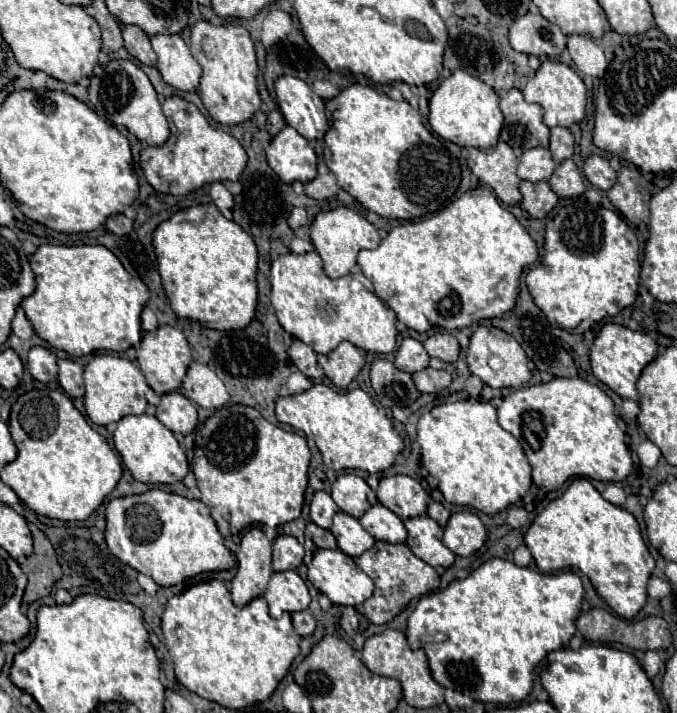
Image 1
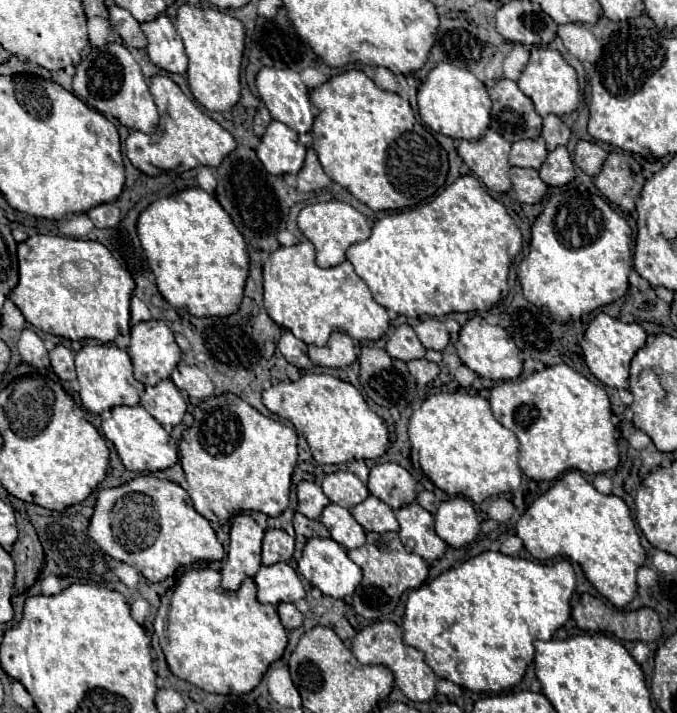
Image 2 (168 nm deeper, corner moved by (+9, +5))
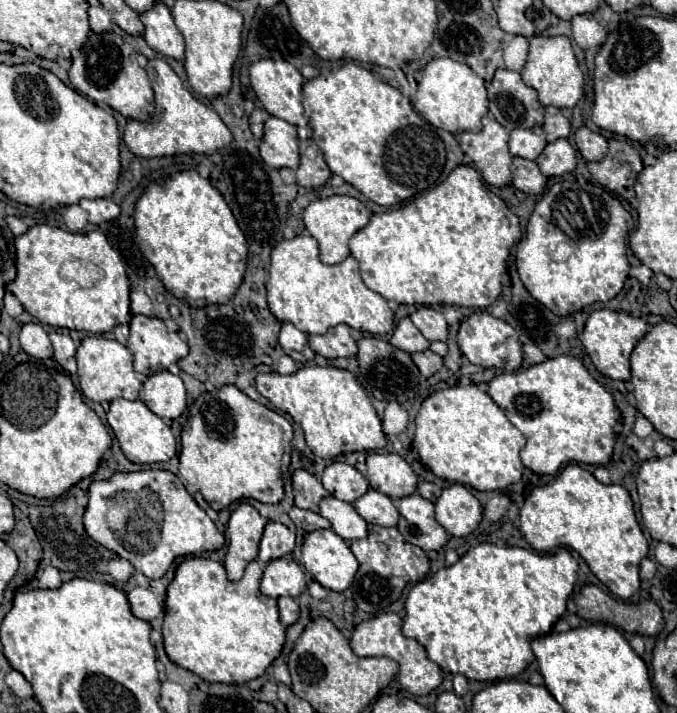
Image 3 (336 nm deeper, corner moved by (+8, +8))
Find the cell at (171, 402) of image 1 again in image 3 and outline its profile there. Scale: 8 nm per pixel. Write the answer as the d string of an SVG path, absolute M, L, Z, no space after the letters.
M158 371L144 381L144 391L140 397L146 407L162 417L164 421L172 421L182 415L186 409L186 389L178 375L170 371Z

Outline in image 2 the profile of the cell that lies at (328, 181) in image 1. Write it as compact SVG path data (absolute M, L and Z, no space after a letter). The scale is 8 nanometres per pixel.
M309 148L305 164L303 164L301 172L297 174L297 190L299 192L315 192L315 190L321 190L329 184L331 184L331 178L323 172L315 150Z

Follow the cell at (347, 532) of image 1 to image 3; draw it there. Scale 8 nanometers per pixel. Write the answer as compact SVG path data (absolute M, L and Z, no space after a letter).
M326 497L320 501L320 515L326 517L332 523L332 529L346 541L364 539L368 535L368 523L356 513L352 503Z

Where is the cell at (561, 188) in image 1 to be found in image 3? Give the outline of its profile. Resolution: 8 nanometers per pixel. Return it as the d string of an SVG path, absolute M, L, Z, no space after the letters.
M558 139L544 147L536 163L546 177L562 177L576 167L576 151L568 139Z

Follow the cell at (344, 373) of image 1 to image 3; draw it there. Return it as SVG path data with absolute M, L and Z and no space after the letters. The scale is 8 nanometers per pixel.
M336 325L326 335L312 335L310 337L310 347L318 355L324 355L326 359L352 357L352 355L358 353L356 341L352 339L348 325Z

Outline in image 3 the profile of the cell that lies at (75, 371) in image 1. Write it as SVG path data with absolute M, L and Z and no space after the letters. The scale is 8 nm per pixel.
M50 333L50 341L54 345L54 359L68 371L68 373L76 373L76 345L72 341L70 335L66 333Z

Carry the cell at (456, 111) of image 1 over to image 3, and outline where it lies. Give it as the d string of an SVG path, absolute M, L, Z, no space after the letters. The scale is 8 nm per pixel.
M448 57L432 59L422 71L422 79L414 97L414 107L434 127L440 127L450 133L476 133L482 127L482 117L488 113L484 79L478 77L466 63L458 63Z

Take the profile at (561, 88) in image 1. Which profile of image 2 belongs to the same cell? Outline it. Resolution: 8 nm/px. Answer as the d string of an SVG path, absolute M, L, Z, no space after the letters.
M533 48L531 50L531 58L529 64L525 66L525 70L521 72L521 78L517 80L517 86L521 88L523 94L527 94L539 116L547 116L547 114L555 114L555 116L565 116L571 114L577 104L579 104L579 84L577 84L577 74L575 70L563 60L563 56L553 50L553 48Z

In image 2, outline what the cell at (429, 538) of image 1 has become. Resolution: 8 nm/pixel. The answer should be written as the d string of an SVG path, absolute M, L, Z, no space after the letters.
M417 502L397 510L397 520L401 524L399 538L407 550L419 554L427 562L439 560L445 554L445 542L433 530L433 516L421 508Z

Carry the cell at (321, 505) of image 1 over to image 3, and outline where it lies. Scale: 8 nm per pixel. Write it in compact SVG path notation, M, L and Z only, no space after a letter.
M298 469L292 475L292 489L294 489L294 503L300 509L318 511L318 503L328 497L330 493L324 489L320 479L306 469Z

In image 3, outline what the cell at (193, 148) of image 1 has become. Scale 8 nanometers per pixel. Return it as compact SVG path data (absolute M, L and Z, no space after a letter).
M150 59L146 65L146 73L150 77L152 89L156 93L156 111L152 115L150 121L142 123L142 121L134 121L130 119L126 129L124 129L124 143L126 147L140 157L164 157L164 155L176 155L176 153L200 153L200 155L208 155L214 153L220 147L226 147L232 141L232 133L230 129L222 123L222 119L218 117L216 111L212 111L210 107L206 107L202 101L198 101L180 81L180 77L174 73L174 69L164 61L164 59Z

